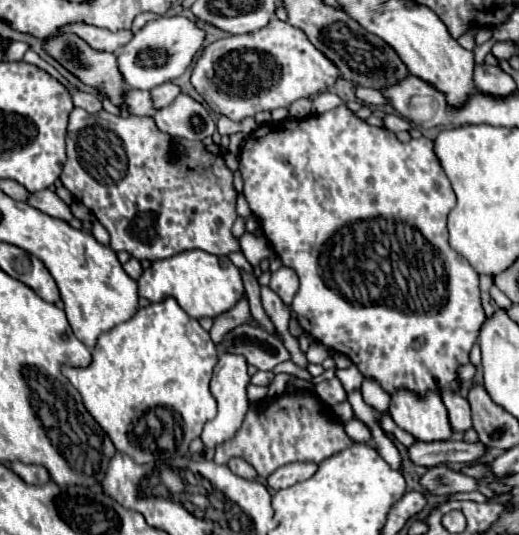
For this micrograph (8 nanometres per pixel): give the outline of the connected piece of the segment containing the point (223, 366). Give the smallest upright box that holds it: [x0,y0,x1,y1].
[202,354,250,448]

